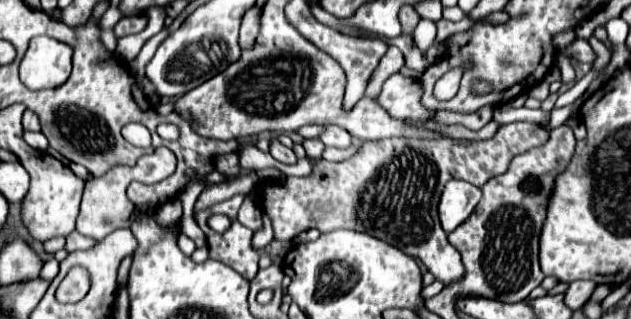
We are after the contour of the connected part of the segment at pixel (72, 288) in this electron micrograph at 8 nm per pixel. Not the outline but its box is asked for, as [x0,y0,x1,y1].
[57,267,89,303]

